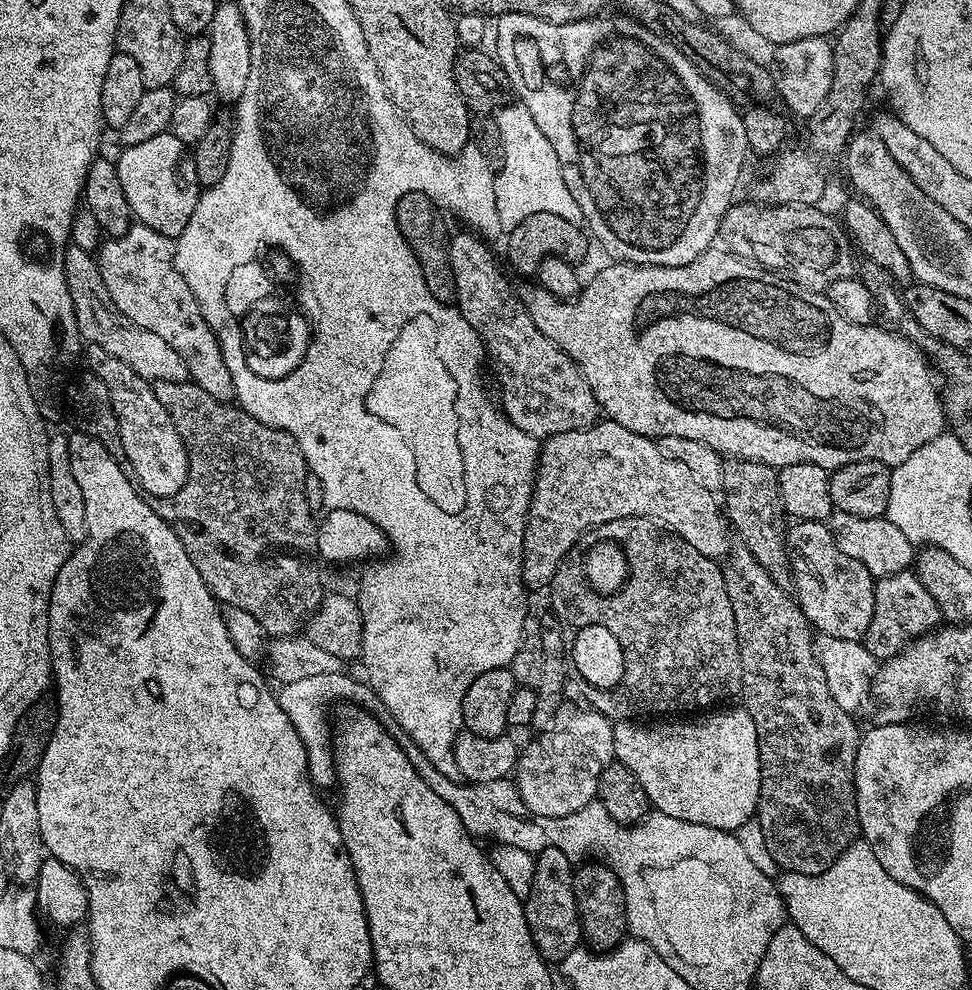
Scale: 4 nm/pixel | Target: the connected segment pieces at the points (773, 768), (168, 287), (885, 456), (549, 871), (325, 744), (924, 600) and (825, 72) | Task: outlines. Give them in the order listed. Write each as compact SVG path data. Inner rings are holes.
M745 546L729 551L722 564L722 579L726 586L726 594L730 598L730 606L734 610L734 622L736 623L736 637L738 638L738 654L742 666L742 682L740 683L740 696L742 707L754 718L754 726L758 734L758 754L760 755L760 797L756 803L755 823L760 823L760 836L764 839L764 848L768 856L784 872L794 874L806 874L817 876L822 874L844 851L857 839L860 830L858 818L858 806L856 805L856 759L858 758L858 746L862 735L862 728L856 725L857 717L853 713L842 710L838 702L834 702L834 694L830 694L830 686L826 682L826 674L822 674L822 666L816 657L814 643L814 629L804 617L803 610L795 599L782 587L766 570L762 568L762 562L754 558L754 554Z
M133 222L128 227L126 234L105 239L98 249L96 264L100 267L102 282L106 282L106 290L110 290L110 298L114 298L114 306L126 314L142 330L151 330L158 334L158 338L163 338L178 350L178 358L186 362L188 379L198 385L210 398L231 401L234 396L230 370L226 370L226 358L222 358L220 343L216 337L216 331L206 322L206 318L201 314L198 302L194 294L190 294L190 286L186 286L186 278L178 274L176 269L176 241L166 234L158 234L158 230L150 230L150 226Z
M720 246L707 248L686 266L663 268L653 264L637 266L627 262L612 262L609 268L602 269L589 284L587 281L581 287L579 296L570 300L559 300L550 294L550 290L535 282L519 285L518 295L530 318L534 318L534 326L538 326L538 330L542 330L542 334L546 334L554 346L561 348L580 367L580 373L586 378L599 411L607 419L617 420L626 426L626 430L634 430L634 434L653 438L694 438L694 442L710 446L725 458L762 462L777 470L798 462L810 462L814 466L835 470L850 462L867 460L877 460L889 466L901 464L910 458L910 454L914 454L914 450L926 446L926 442L941 435L946 428L941 389L934 379L933 365L926 352L924 356L923 350L914 341L896 332L876 328L875 323L850 322L838 314L825 293L806 290L769 269L733 256Z
M557 848L539 849L535 857L536 865L532 871L530 894L524 901L526 922L534 938L534 946L538 946L542 959L545 962L559 962L582 944L578 902L574 898L572 881L574 861Z
M347 671L338 674L317 674L314 678L302 678L299 682L279 685L278 699L282 706L282 714L290 718L294 730L298 730L298 738L302 738L302 746L306 746L306 764L308 777L318 790L333 787L336 784L336 758L334 755L334 732L328 728L328 712L324 707L335 700L349 700L352 704L373 703L374 693L363 679L355 680L347 676Z
M909 570L882 576L874 586L874 618L870 618L870 626L866 626L863 646L878 662L889 660L912 641L926 632L931 632L941 623L942 613L938 602L930 598L930 590L922 586L915 571Z
M829 37L798 38L794 42L777 44L771 65L779 103L784 103L796 116L807 118L826 102L830 82L834 82L834 44Z

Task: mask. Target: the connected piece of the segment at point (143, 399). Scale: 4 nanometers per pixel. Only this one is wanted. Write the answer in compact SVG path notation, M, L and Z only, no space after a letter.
M88 344L86 356L87 352L88 364L92 367L91 375L102 381L104 392L112 403L112 412L116 415L116 425L120 431L119 451L124 452L123 459L130 469L139 491L148 496L178 494L178 490L182 490L182 486L186 486L188 481L188 451L184 445L184 439L178 434L172 415L166 410L166 406L162 406L155 387L146 378L142 378L142 374L134 374L134 370L130 370L130 366L126 366L126 362L114 358L114 354L108 353L102 346Z

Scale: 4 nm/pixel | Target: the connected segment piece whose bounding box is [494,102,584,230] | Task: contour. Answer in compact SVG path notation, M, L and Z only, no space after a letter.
M507 104L494 116L501 130L501 148L504 149L504 158L494 182L494 199L498 201L498 218L502 218L502 226L511 230L518 226L518 222L530 218L530 214L558 214L558 218L580 224L584 215L582 210L578 210L578 202L574 202L574 194L570 194L566 186L566 178L562 178L554 146L550 146L546 134L538 130L534 114L530 114L524 104Z

